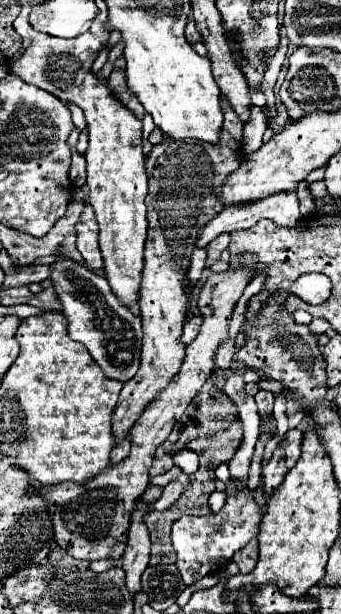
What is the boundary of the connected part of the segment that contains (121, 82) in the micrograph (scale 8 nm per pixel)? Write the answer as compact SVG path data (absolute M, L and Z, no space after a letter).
M119 56L119 58L115 60L115 68L113 68L111 76L109 76L109 88L113 90L113 94L115 94L129 110L133 110L137 116L145 116L143 104L139 104L137 96L131 94L129 88L127 88L127 80L125 80L125 58L123 58L123 56Z

